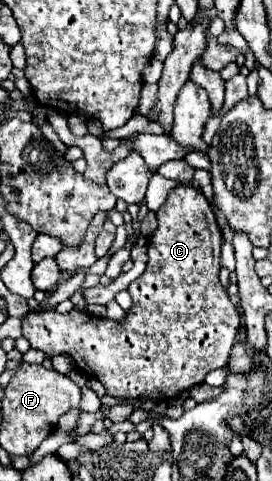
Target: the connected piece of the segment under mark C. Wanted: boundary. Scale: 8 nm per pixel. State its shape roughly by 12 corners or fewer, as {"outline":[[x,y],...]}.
{"outline":[[203,192],[157,210],[115,322],[29,312],[109,396],[171,402],[227,366],[241,320]]}

